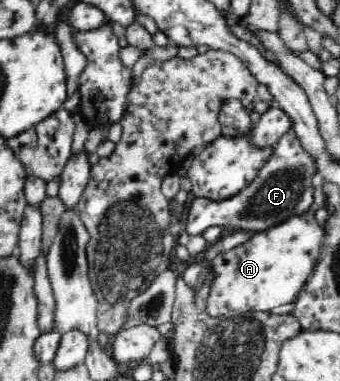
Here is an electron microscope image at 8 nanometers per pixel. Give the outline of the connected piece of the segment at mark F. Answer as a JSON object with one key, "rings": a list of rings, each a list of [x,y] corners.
{"rings":[[[291,129],[275,144],[273,157],[257,173],[256,180],[236,196],[213,201],[196,197],[191,201],[185,230],[190,236],[202,235],[214,225],[229,226],[231,231],[255,233],[285,221],[293,214],[302,214],[313,204],[313,184],[317,181],[314,161],[301,147]]]}

